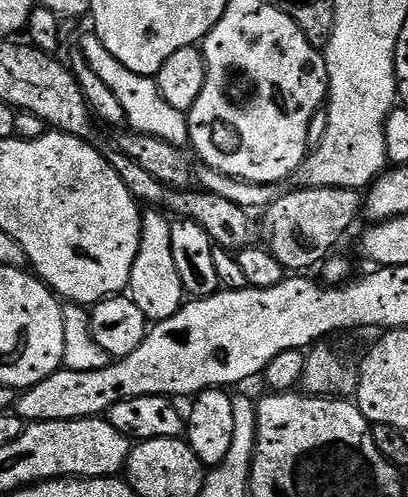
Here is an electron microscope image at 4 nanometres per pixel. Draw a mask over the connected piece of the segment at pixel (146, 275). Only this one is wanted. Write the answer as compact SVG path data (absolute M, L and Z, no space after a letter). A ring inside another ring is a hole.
M147 209L142 214L143 232L140 233L140 251L131 270L129 297L147 320L162 321L177 314L185 302L183 282L177 273L177 261L173 259L172 220L159 209Z

